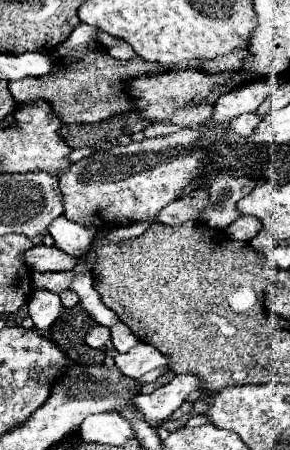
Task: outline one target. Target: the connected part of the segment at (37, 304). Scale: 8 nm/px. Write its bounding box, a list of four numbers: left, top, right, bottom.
[27,290,65,334]

